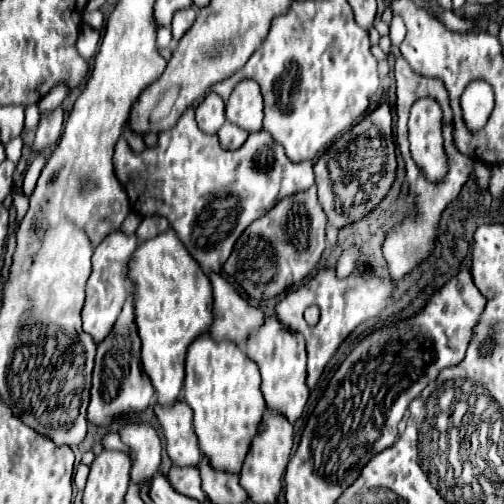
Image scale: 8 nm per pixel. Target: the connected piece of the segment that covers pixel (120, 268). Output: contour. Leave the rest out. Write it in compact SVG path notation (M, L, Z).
M117 229L109 233L93 253L93 273L87 281L87 297L85 297L85 305L81 311L81 319L83 319L83 329L95 339L95 343L101 343L101 339L109 335L109 331L113 329L121 313L125 299L129 297L129 285L125 283L125 271L127 271L127 263L135 247L137 247L137 235L135 233L127 235L121 229Z

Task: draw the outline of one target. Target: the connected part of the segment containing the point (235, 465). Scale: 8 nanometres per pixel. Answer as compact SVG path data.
M199 335L187 349L187 359L185 359L185 381L183 381L183 399L189 403L193 409L193 427L195 435L199 439L199 449L209 461L223 471L233 471L239 473L243 459L249 451L251 439L257 433L257 425L261 421L263 409L265 409L265 399L259 391L259 369L253 359L249 359L243 349L235 343L215 343L209 335Z

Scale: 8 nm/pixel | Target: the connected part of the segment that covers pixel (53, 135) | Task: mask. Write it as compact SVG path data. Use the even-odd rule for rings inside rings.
M61 105L57 109L53 109L53 111L43 113L31 152L50 152L57 145L59 137L61 137L63 123L65 121L63 121L63 107Z

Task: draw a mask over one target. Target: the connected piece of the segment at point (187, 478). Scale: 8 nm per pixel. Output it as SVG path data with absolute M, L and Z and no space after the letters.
M173 465L169 469L169 481L173 485L175 491L179 491L181 495L187 495L191 499L197 501L205 501L205 493L201 489L201 477L199 477L199 469L197 467L177 467Z

